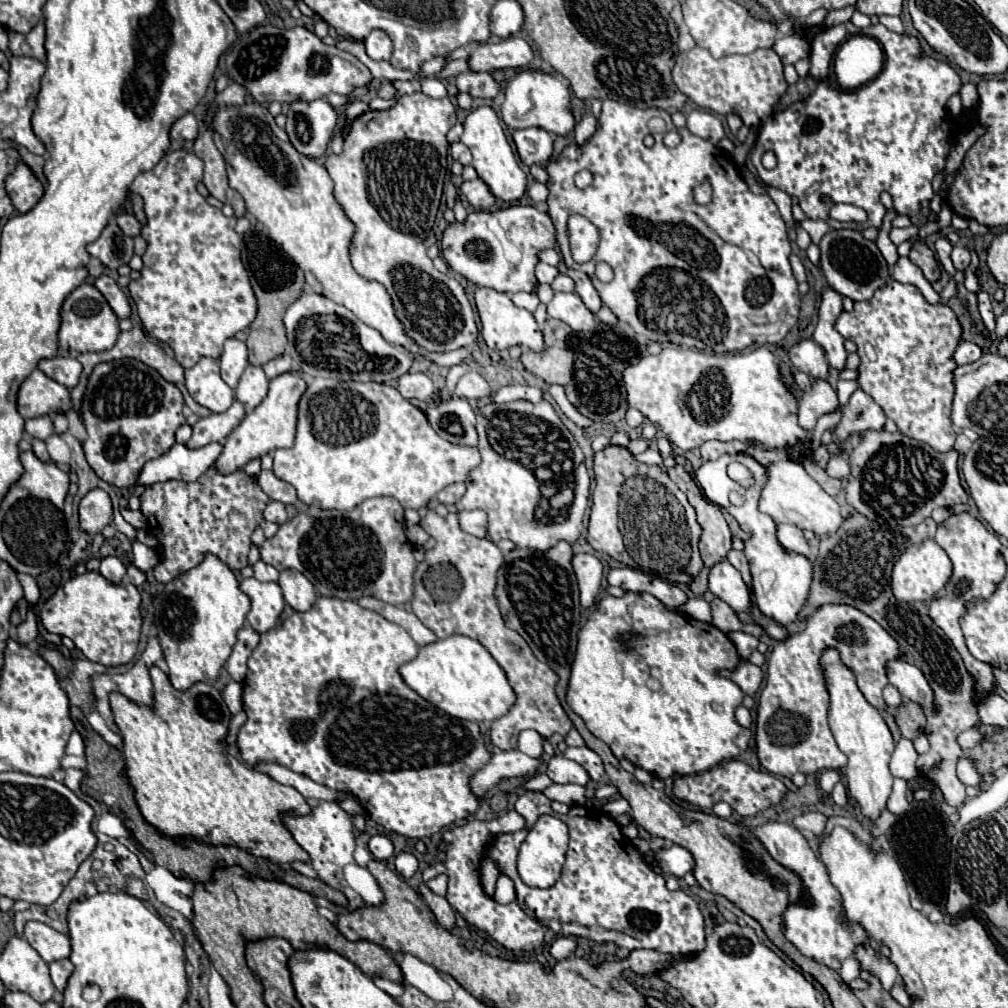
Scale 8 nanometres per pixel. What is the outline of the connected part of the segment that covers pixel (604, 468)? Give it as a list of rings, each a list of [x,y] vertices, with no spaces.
[[[606,446],[594,454],[594,474],[596,488],[590,508],[588,544],[596,552],[604,552],[626,566],[656,574],[660,580],[672,584],[690,584],[692,578],[698,576],[698,572],[704,568],[698,552],[702,528],[696,522],[696,512],[686,500],[686,494],[670,480],[666,470],[660,466],[640,464],[624,446]]]

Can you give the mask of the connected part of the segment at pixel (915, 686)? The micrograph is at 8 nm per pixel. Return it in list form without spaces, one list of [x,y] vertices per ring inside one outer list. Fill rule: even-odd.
[[[890,660],[890,664],[886,664],[886,676],[890,684],[896,686],[904,698],[920,702],[926,712],[934,708],[932,688],[926,682],[924,674],[914,664],[902,662],[902,660]]]

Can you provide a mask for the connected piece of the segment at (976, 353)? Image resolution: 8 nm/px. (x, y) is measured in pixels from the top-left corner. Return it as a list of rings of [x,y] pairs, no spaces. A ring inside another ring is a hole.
[[[960,342],[954,352],[954,362],[956,364],[970,364],[970,362],[976,362],[980,356],[982,356],[982,350],[976,344]]]

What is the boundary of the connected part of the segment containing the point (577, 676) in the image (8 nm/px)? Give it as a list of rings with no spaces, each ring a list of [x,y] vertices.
[[[626,592],[624,596],[616,598],[616,596],[604,596],[596,610],[588,616],[586,624],[582,626],[582,630],[578,632],[578,648],[576,648],[576,658],[572,664],[572,674],[570,674],[570,686],[568,686],[568,696],[566,702],[568,706],[586,722],[588,730],[600,738],[602,742],[606,742],[610,746],[610,750],[614,752],[614,756],[618,760],[626,758],[630,760],[634,766],[644,768],[646,772],[650,772],[654,778],[666,780],[666,778],[674,778],[674,776],[686,776],[686,774],[696,774],[696,772],[704,772],[710,770],[714,766],[718,766],[724,760],[732,760],[738,754],[742,754],[748,748],[748,740],[750,740],[750,730],[742,728],[740,724],[736,724],[734,718],[734,710],[736,706],[742,704],[742,690],[728,678],[720,676],[722,668],[732,668],[738,664],[738,652],[736,646],[732,644],[732,640],[718,630],[712,624],[706,622],[698,622],[692,620],[688,616],[682,616],[680,612],[674,612],[670,608],[666,608],[666,604],[662,604],[656,596],[650,594],[638,594],[638,592]]]

